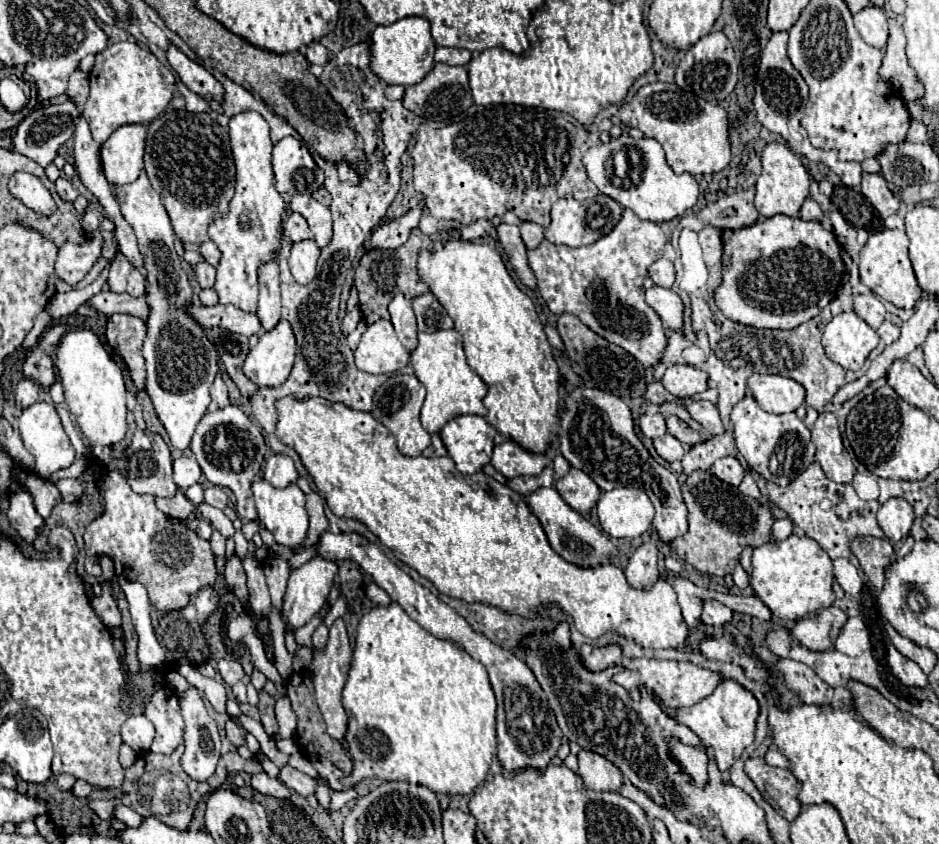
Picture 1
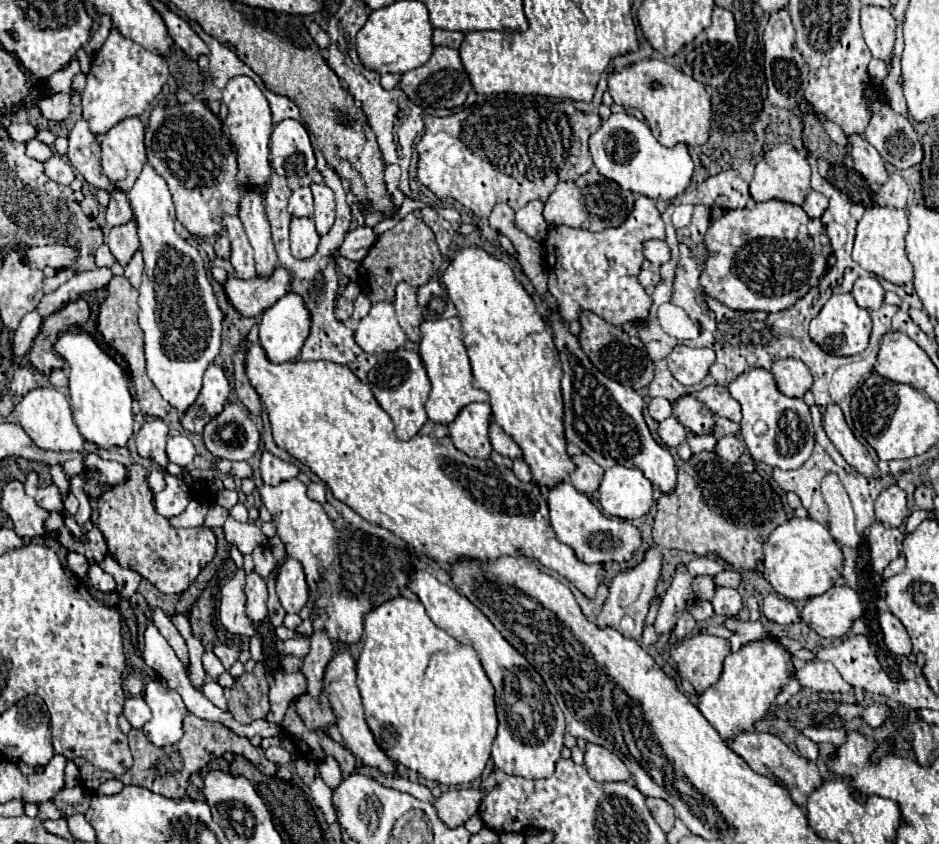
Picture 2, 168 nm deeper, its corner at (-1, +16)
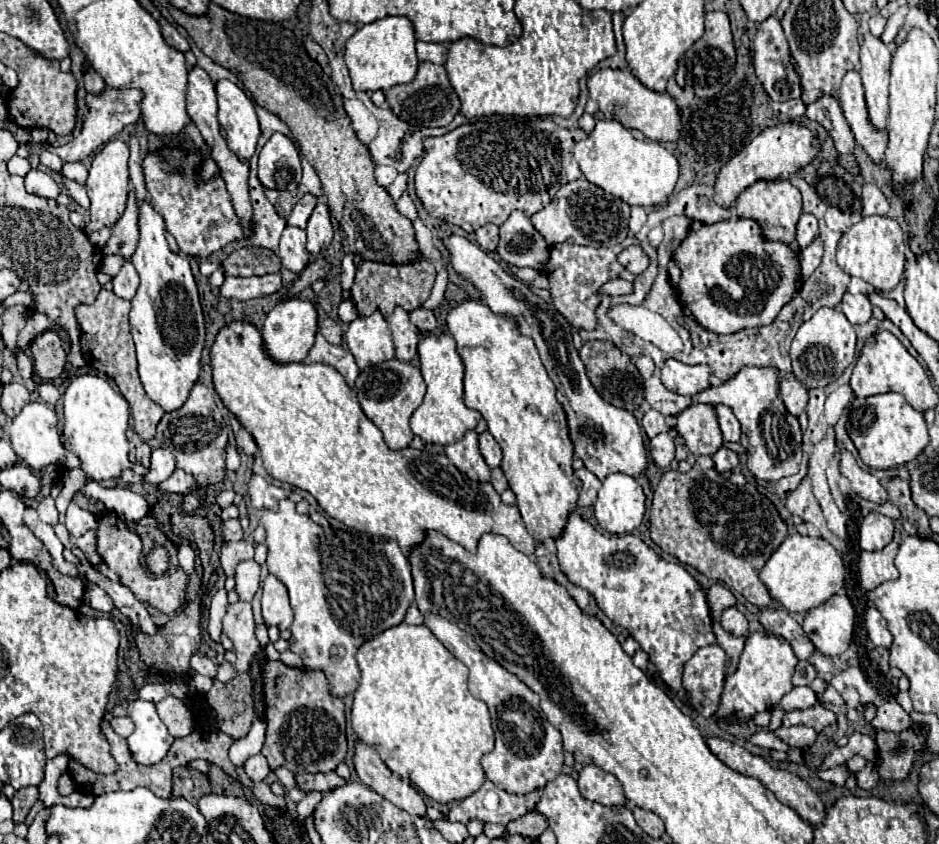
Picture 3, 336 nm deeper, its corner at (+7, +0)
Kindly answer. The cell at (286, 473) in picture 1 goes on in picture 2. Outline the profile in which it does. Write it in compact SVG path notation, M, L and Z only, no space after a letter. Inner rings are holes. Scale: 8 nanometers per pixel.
M267 450L261 456L259 470L261 470L261 480L265 484L271 484L271 486L277 486L277 484L281 484L285 480L291 480L291 478L295 478L299 474L299 468L297 466L279 460L277 456L273 456Z

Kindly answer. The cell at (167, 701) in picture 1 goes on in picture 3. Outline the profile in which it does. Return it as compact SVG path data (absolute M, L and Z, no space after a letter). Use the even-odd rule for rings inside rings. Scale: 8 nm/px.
M135 700L129 704L127 710L129 710L129 718L135 724L135 732L127 738L133 760L139 764L161 762L167 756L175 738L161 722L155 704L145 700Z

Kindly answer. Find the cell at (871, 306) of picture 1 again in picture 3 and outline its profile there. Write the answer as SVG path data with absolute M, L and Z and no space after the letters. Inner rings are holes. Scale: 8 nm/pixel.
M845 294L841 300L841 310L851 324L863 324L871 318L871 302L867 294Z

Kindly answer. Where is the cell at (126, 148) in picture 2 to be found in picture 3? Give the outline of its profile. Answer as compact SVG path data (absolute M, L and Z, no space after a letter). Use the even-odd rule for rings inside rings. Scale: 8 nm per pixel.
M109 140L103 150L93 158L93 164L89 168L89 178L87 178L87 194L91 200L91 220L85 226L85 232L91 234L95 230L101 230L103 226L113 226L119 218L121 212L125 210L127 202L127 192L129 192L129 144L123 140Z

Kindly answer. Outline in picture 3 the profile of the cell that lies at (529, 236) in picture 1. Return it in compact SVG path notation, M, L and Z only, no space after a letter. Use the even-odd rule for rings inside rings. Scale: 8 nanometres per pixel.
M517 210L501 226L497 254L503 262L509 262L513 266L543 270L549 260L549 246L535 230L531 220Z

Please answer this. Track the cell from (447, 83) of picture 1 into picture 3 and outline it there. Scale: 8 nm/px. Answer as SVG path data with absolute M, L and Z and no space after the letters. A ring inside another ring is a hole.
M421 62L415 80L409 84L393 86L391 90L385 92L385 98L393 114L413 126L447 126L455 118L455 114L461 110L459 96L455 94L447 78L445 66L437 66L433 62Z

